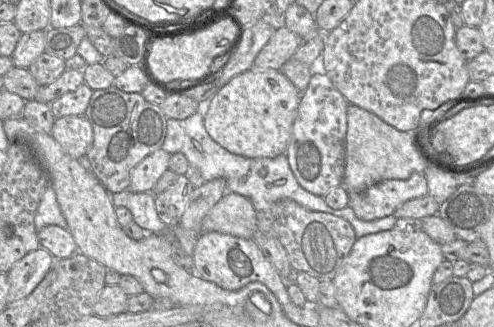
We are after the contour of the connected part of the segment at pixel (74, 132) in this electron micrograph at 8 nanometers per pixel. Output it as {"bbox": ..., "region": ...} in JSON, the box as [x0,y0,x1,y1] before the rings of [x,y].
{"bbox":[51,115,93,160],"region":[[[69,115],[55,119],[51,135],[69,156],[78,160],[92,144],[93,128],[85,115]]]}

